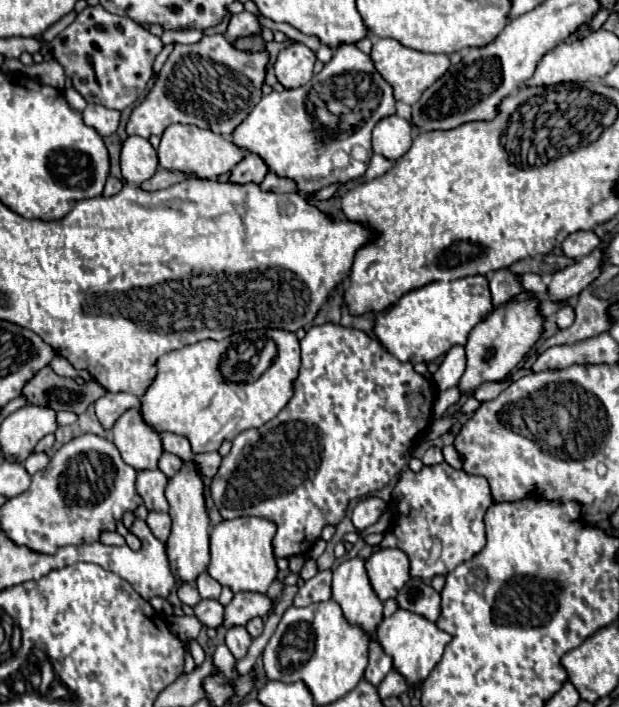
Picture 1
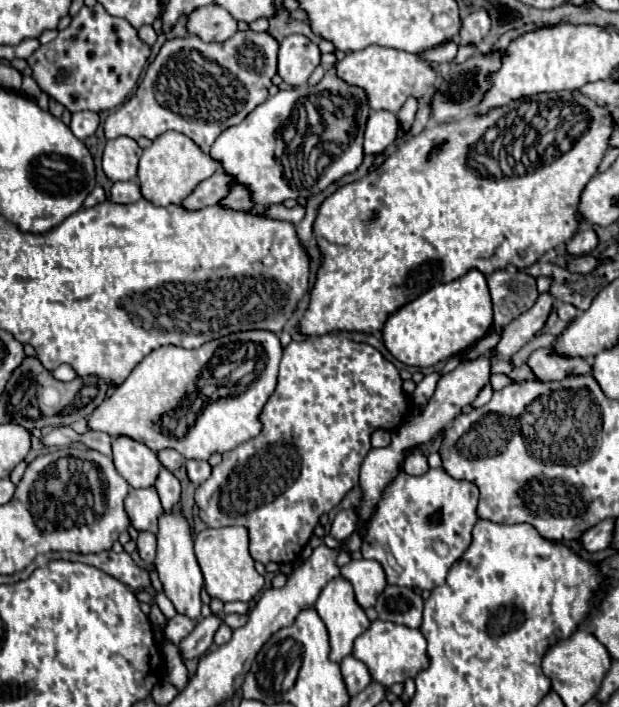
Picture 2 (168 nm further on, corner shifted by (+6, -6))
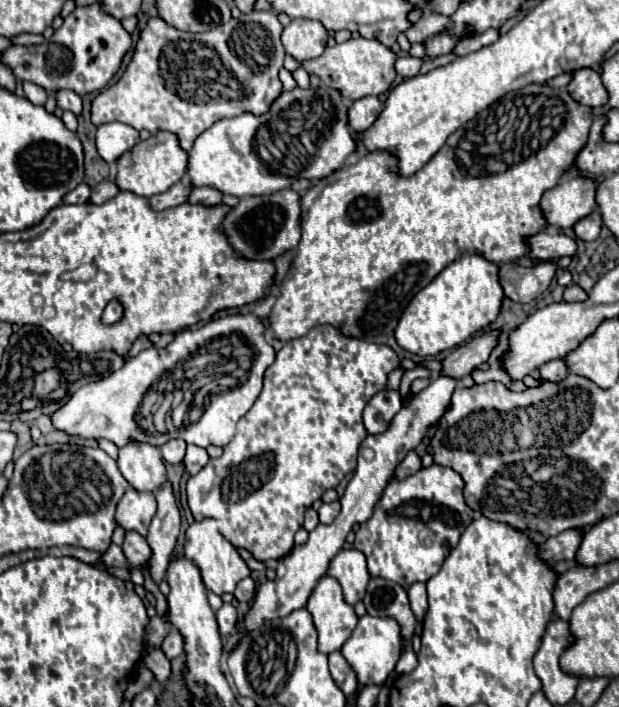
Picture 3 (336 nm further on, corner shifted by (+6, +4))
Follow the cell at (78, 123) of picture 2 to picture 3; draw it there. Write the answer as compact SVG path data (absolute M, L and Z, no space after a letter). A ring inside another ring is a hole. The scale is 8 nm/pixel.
M59 90L55 94L57 98L57 104L63 108L63 110L71 110L75 116L81 116L81 110L83 110L83 102L81 102L81 96L77 96L75 92L71 90Z

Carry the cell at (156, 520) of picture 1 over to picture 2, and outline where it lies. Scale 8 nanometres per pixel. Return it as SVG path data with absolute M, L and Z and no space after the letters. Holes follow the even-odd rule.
M139 532L137 538L137 552L145 562L153 562L155 560L155 550L157 550L157 538L155 534L149 532Z

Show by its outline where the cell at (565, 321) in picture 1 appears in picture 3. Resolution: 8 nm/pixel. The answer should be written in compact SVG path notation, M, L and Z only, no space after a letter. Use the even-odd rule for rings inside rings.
M577 284L567 286L565 292L563 292L563 300L565 300L565 302L581 302L581 300L585 300L585 298L587 298L587 294L585 294Z

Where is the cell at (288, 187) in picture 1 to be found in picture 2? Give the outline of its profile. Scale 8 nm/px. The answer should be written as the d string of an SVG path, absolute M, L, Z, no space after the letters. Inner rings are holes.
M233 186L229 190L229 194L219 200L219 204L223 208L231 208L231 210L249 210L249 208L253 208L253 202L249 202L249 194L245 194L245 190L241 190L241 186Z

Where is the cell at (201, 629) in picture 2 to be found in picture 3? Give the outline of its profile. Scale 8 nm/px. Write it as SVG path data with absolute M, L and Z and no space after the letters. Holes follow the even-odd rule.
M173 628L173 630L169 632L169 636L163 640L161 650L165 652L165 656L167 656L169 660L173 660L175 656L183 654L183 650L185 650L185 640L183 640L183 636Z

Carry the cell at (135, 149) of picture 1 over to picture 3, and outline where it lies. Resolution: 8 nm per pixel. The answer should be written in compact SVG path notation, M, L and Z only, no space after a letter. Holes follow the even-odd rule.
M109 122L97 128L97 150L107 164L117 162L137 142L139 142L139 132L129 124Z

